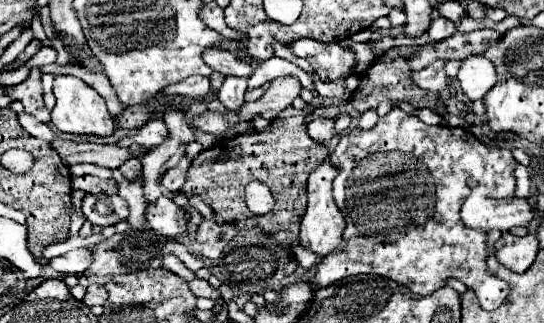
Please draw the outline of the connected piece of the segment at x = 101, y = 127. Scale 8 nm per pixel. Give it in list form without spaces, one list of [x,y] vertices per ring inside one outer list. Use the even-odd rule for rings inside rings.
[[[55,75],[53,95],[57,97],[57,103],[51,111],[51,123],[55,125],[57,131],[93,133],[93,135],[111,135],[113,133],[115,121],[113,121],[111,113],[107,111],[103,97],[93,87],[83,83],[81,79],[71,77],[71,75]]]

